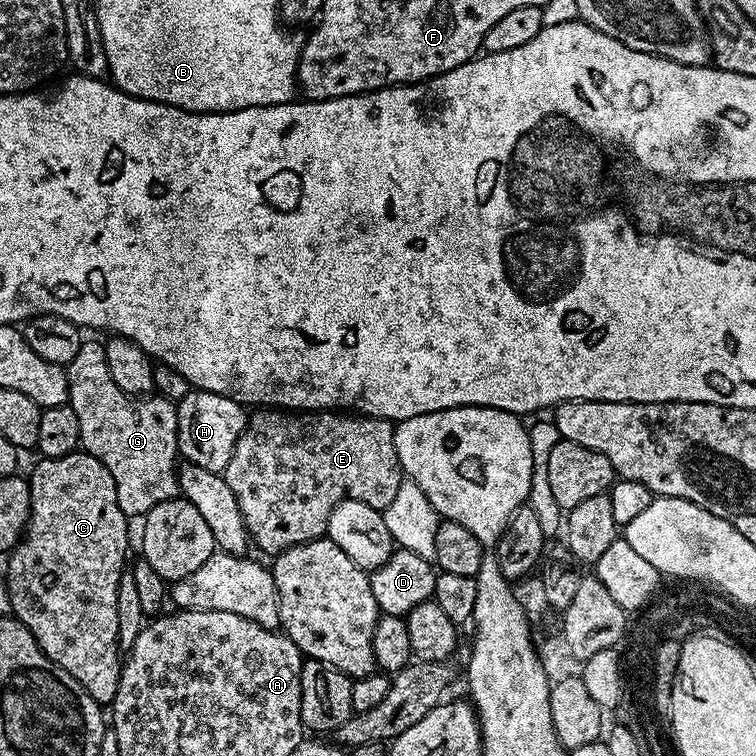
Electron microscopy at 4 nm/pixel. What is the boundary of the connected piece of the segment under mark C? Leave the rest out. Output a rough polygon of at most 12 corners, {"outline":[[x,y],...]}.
{"outline":[[88,452],[44,458],[8,603],[101,706],[129,517]]}

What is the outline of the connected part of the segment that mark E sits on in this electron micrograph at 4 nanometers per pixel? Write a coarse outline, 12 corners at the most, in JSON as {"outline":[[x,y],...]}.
{"outline":[[256,410],[224,467],[269,557],[383,510],[393,421]]}

